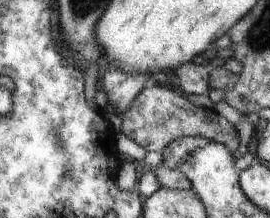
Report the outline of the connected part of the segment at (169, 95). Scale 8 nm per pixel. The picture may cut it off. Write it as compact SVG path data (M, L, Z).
M153 81L141 89L131 106L125 110L121 129L126 138L133 140L147 151L161 152L169 142L185 136L203 136L221 142L233 156L238 154L237 148L240 144L239 132L235 125L221 117L213 108L198 107L191 102L190 97L179 90Z

